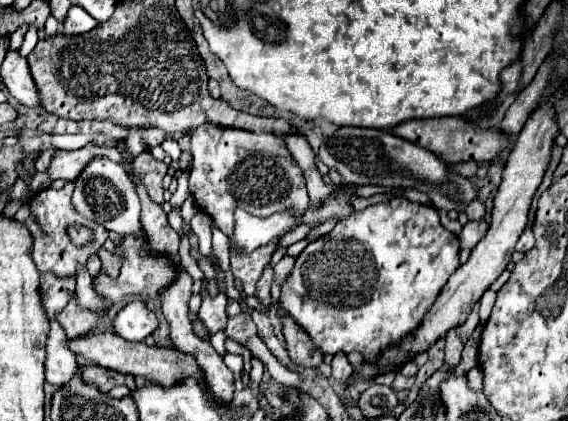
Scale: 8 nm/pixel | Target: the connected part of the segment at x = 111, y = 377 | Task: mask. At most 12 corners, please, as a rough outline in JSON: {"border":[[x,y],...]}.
{"border":[[82,365],[82,379],[108,393],[114,385],[136,389],[132,375]]}

